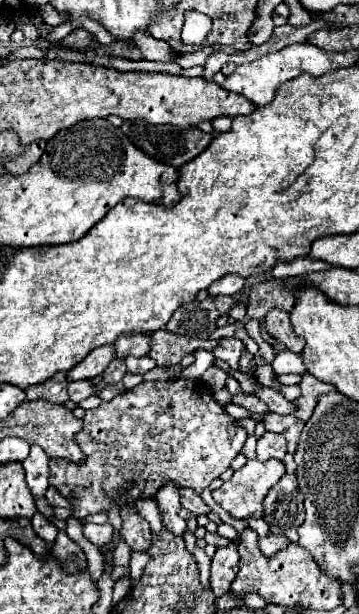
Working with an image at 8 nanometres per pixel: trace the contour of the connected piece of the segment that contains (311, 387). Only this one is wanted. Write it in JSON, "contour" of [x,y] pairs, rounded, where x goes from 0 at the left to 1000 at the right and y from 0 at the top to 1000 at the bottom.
{"contour":[[[861,606],[844,609],[844,619],[838,619],[838,645],[822,651],[833,658],[833,664],[816,671],[816,678],[827,678],[833,684],[855,684],[866,678],[883,651],[889,651],[889,645],[905,645],[916,638],[933,638],[933,632],[922,625],[883,619]]]}

